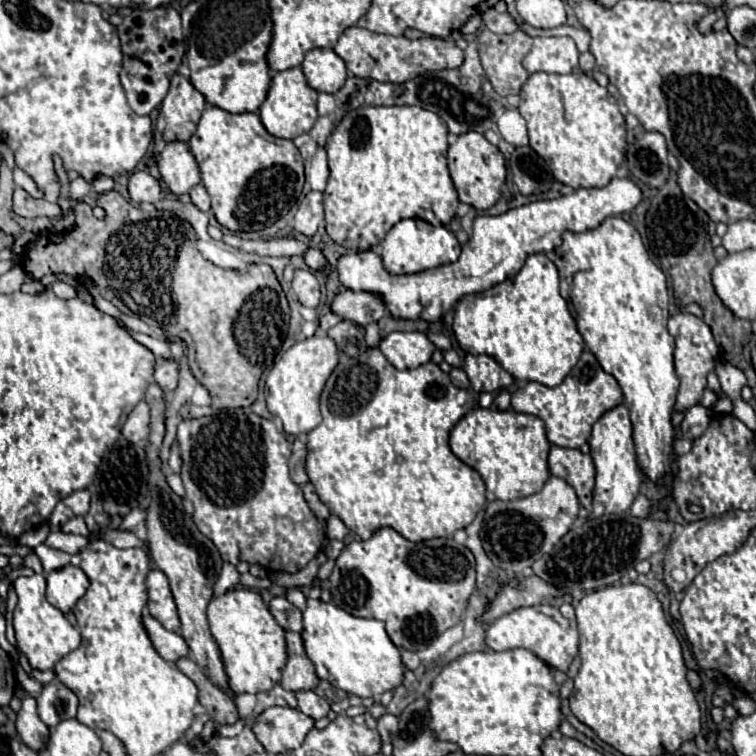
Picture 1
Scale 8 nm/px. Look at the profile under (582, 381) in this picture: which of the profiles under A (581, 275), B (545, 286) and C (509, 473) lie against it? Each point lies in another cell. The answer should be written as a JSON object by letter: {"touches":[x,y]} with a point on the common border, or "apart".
{"A":{"touches":[607,372]},"B":{"touches":[563,378]},"C":{"touches":[537,417]}}

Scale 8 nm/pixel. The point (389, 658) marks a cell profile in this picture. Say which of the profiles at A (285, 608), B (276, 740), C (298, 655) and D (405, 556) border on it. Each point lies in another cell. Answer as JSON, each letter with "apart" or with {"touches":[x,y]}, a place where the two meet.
{"A":{"touches":[301,621]},"B":"apart","C":{"touches":[309,657]},"D":{"touches":[368,618]}}

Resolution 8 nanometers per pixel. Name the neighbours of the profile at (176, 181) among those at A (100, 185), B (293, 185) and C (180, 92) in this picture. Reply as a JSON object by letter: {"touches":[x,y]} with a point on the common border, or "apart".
{"A":"apart","B":{"touches":[195,162]},"C":{"touches":[174,141]}}

